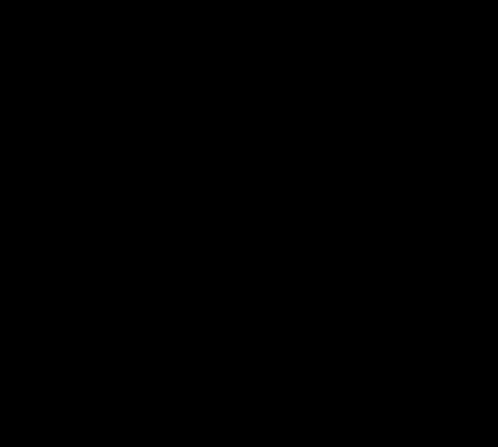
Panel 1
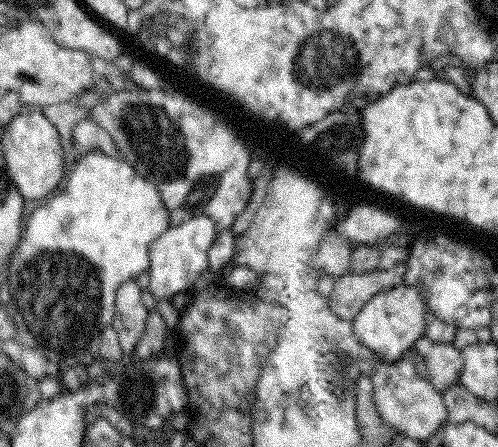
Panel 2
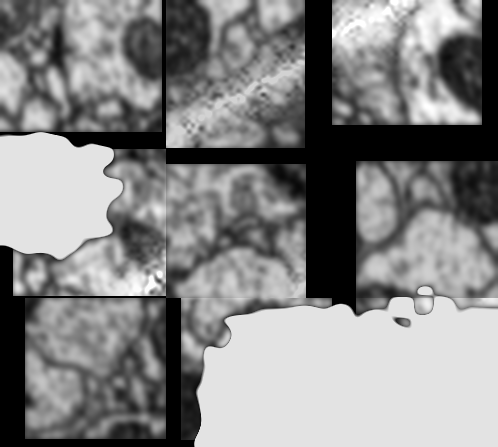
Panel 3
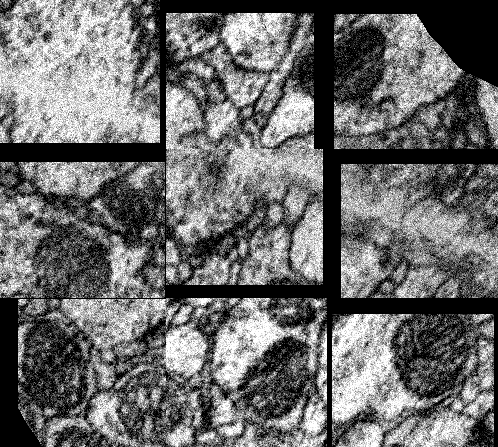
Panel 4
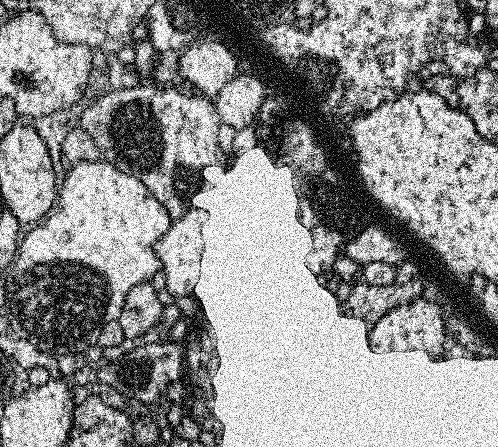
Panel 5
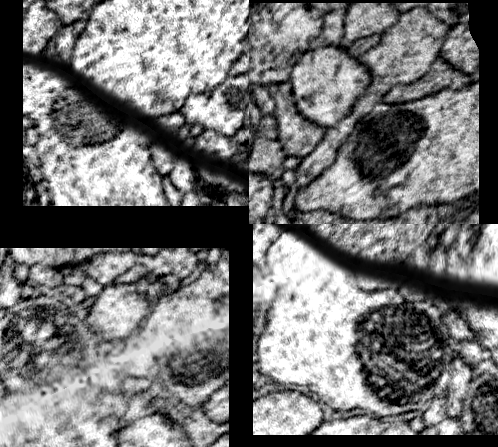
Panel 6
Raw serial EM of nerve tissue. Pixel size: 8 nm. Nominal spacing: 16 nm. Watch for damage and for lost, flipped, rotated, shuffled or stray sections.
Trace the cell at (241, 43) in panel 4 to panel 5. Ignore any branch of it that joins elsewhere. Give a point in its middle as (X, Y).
(409, 338)

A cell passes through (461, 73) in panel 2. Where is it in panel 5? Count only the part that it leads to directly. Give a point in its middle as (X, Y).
(447, 86)

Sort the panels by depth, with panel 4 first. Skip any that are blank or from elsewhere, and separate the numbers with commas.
4, 6, 2, 3, 5

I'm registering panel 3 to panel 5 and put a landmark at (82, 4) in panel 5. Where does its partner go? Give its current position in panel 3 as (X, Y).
(64, 328)

